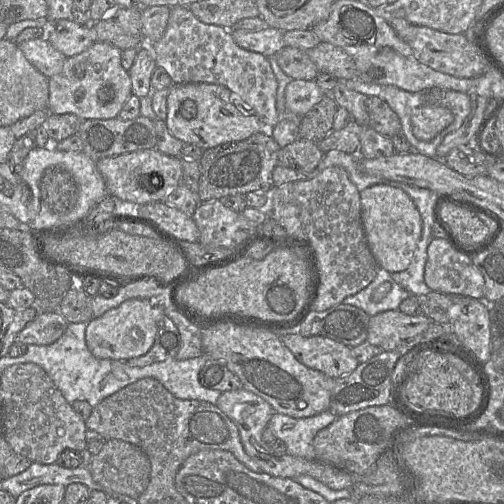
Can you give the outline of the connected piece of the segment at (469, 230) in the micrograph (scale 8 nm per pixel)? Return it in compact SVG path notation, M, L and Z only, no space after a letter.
M446 202L441 206L440 216L456 240L465 247L480 246L489 238L489 228L470 209Z

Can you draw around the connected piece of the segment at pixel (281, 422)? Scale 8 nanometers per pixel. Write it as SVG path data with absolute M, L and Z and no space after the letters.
M329 410L304 418L293 418L275 412L268 423L268 428L278 439L286 443L287 454L313 460L316 459L313 447L315 435L330 425L336 417Z

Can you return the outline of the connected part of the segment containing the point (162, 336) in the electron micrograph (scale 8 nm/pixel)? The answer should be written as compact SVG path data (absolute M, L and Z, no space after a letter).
M165 315L159 322L151 349L142 356L130 358L127 360L127 364L131 367L144 367L175 358L180 347L180 333L172 319Z

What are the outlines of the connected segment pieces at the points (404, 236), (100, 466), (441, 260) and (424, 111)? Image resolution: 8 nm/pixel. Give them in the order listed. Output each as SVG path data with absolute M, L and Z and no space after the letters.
M377 184L360 192L360 203L367 244L378 266L390 273L406 270L422 235L422 219L412 199L400 188Z
M120 439L105 440L101 450L92 455L89 469L96 483L107 490L107 496L126 495L138 499L150 480L151 463L138 446Z
M433 238L427 248L427 262L424 269L424 281L431 291L442 294L455 294L474 299L483 299L485 281L481 272L468 257L451 245L448 239Z
M421 105L412 110L411 125L414 136L430 141L454 120L452 111L442 105Z

